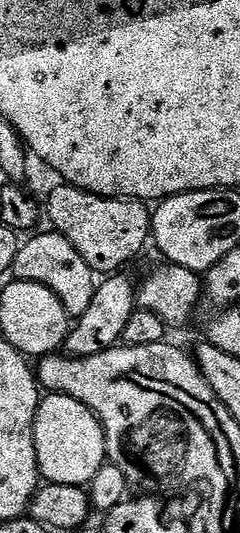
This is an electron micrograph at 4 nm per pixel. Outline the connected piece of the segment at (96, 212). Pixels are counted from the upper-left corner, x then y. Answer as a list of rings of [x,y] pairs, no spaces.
[[[58,185],[51,191],[51,196],[45,203],[45,215],[51,218],[51,223],[58,234],[63,235],[85,257],[85,261],[90,265],[92,271],[96,273],[115,273],[142,249],[148,246],[151,239],[151,216],[146,202],[137,199],[106,199],[100,195],[94,195],[88,191],[82,191],[70,185]]]

